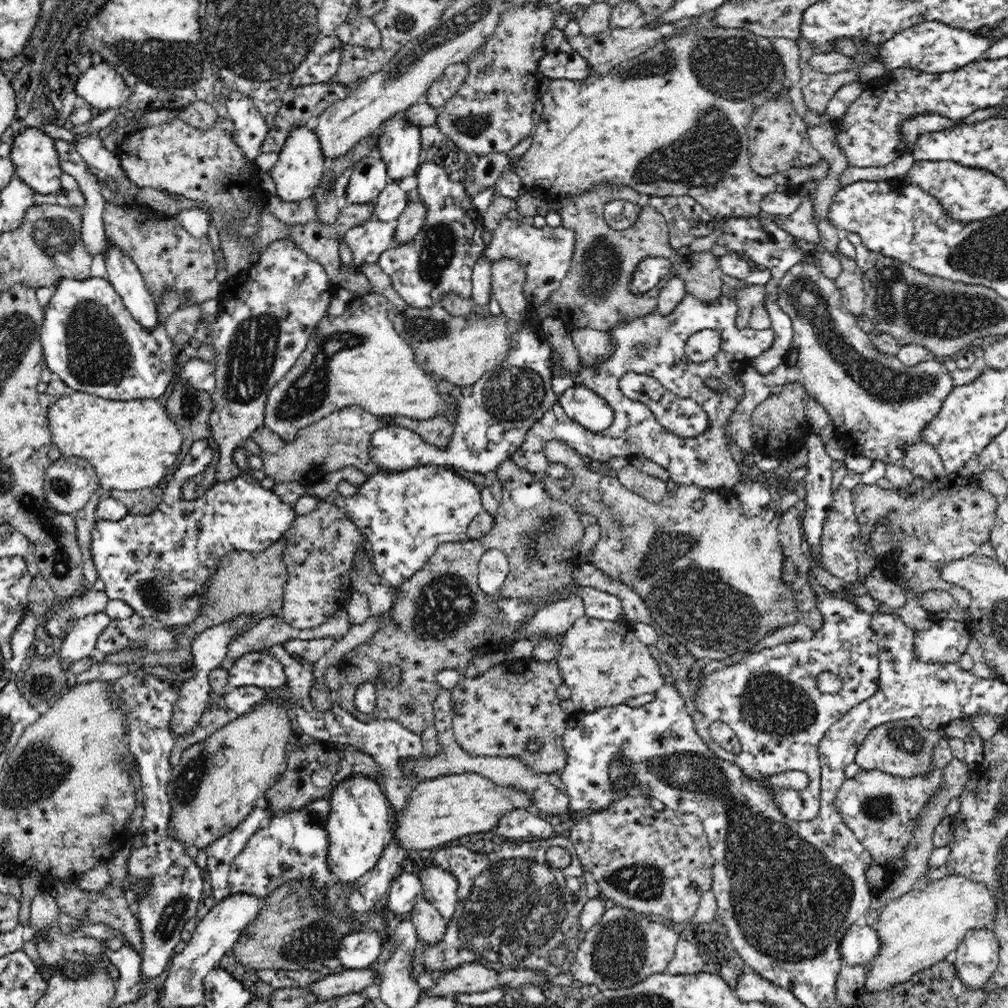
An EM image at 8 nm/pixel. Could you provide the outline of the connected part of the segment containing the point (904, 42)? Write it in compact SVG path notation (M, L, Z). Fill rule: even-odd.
M928 21L910 26L887 40L882 45L882 52L878 59L888 67L891 77L897 70L904 67L918 69L928 74L938 74L952 72L970 64L970 62L977 61L994 43L992 39L980 37L976 32L955 29L943 22Z

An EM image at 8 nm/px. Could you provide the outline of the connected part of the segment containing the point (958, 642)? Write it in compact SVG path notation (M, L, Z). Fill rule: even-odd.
M938 621L929 623L926 630L917 631L914 636L914 653L918 655L920 661L924 663L958 663L960 656L966 652L970 636L968 632L971 629L958 621Z

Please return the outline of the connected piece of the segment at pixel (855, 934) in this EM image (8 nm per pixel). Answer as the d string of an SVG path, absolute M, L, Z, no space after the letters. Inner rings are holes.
M857 924L850 926L840 942L840 957L842 962L856 966L868 965L872 958L878 956L880 950L880 937L876 928L869 925Z

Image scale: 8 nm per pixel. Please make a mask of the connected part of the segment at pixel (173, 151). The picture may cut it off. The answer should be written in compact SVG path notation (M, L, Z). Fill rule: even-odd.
M223 112L216 120L216 124L208 130L194 128L177 117L174 120L164 122L164 124L138 128L117 146L115 152L132 184L139 186L139 188L154 188L170 194L180 194L188 200L207 204L209 210L212 210L212 214L208 214L209 222L213 222L219 234L222 228L227 228L237 234L239 238L252 238L258 230L260 212L271 208L269 203L271 197L258 187L258 168L254 162L248 161L244 157L242 149L234 143L232 128L233 122Z

